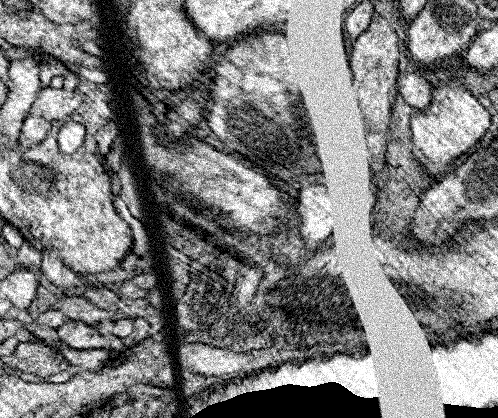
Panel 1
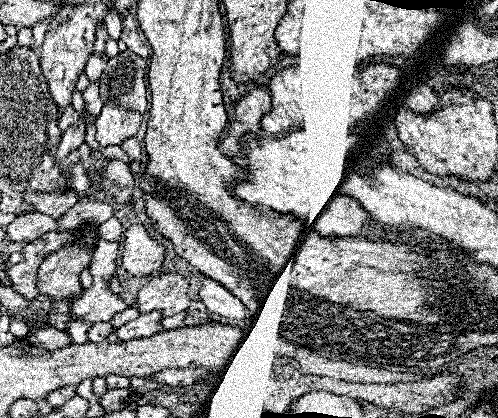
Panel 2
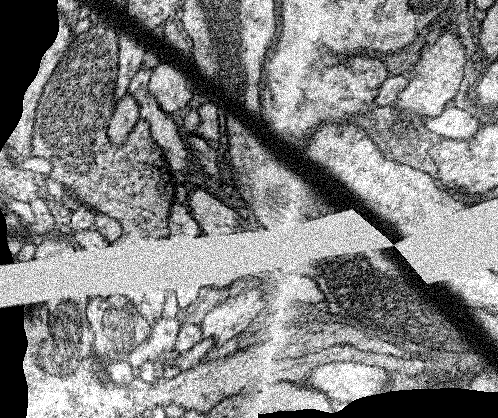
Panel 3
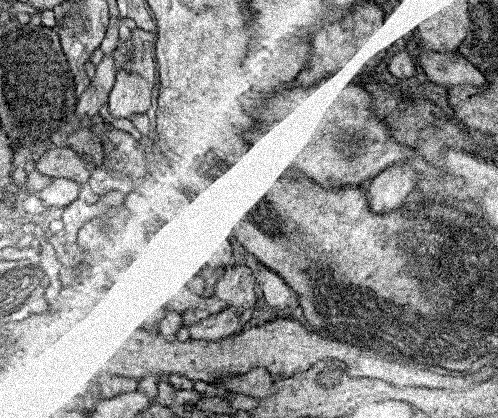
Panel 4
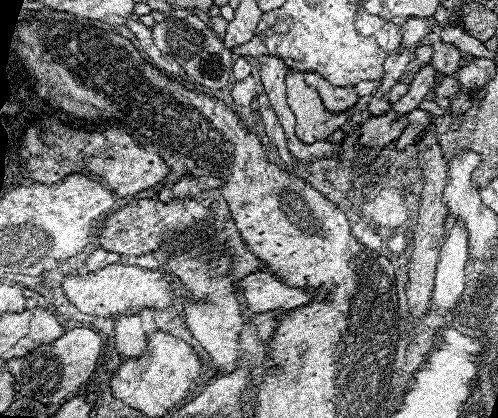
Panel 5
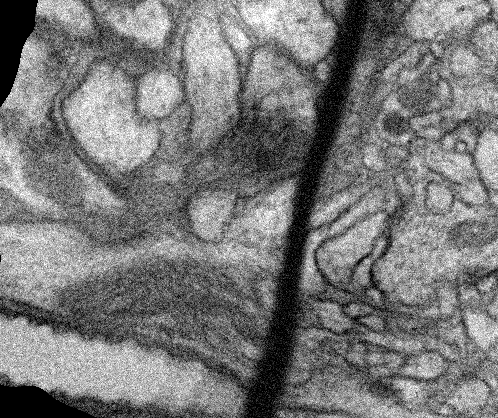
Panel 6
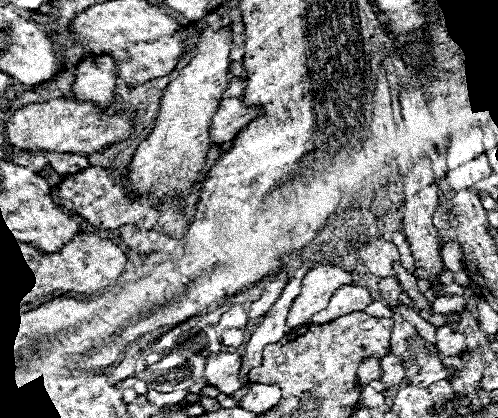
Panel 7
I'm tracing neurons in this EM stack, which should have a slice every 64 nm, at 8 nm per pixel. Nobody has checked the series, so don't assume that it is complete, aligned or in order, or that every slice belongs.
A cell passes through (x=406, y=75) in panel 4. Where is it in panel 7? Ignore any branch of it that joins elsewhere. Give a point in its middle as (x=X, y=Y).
(x=62, y=162)

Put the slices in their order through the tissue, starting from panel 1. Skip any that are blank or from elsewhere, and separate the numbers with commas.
1, 6, 5, 7, 3, 2, 4

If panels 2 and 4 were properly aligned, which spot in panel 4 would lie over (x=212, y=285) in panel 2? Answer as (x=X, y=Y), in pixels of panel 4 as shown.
(x=273, y=277)

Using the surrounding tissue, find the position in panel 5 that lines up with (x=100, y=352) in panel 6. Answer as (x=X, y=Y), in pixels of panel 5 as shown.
(x=417, y=397)

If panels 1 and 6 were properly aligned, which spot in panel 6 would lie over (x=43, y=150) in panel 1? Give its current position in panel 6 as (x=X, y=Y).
(x=465, y=212)

